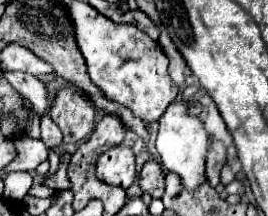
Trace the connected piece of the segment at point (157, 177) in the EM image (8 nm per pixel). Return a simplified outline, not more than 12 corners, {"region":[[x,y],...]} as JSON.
{"region":[[155,160],[139,172],[139,186],[153,198],[165,192],[165,176]]}

